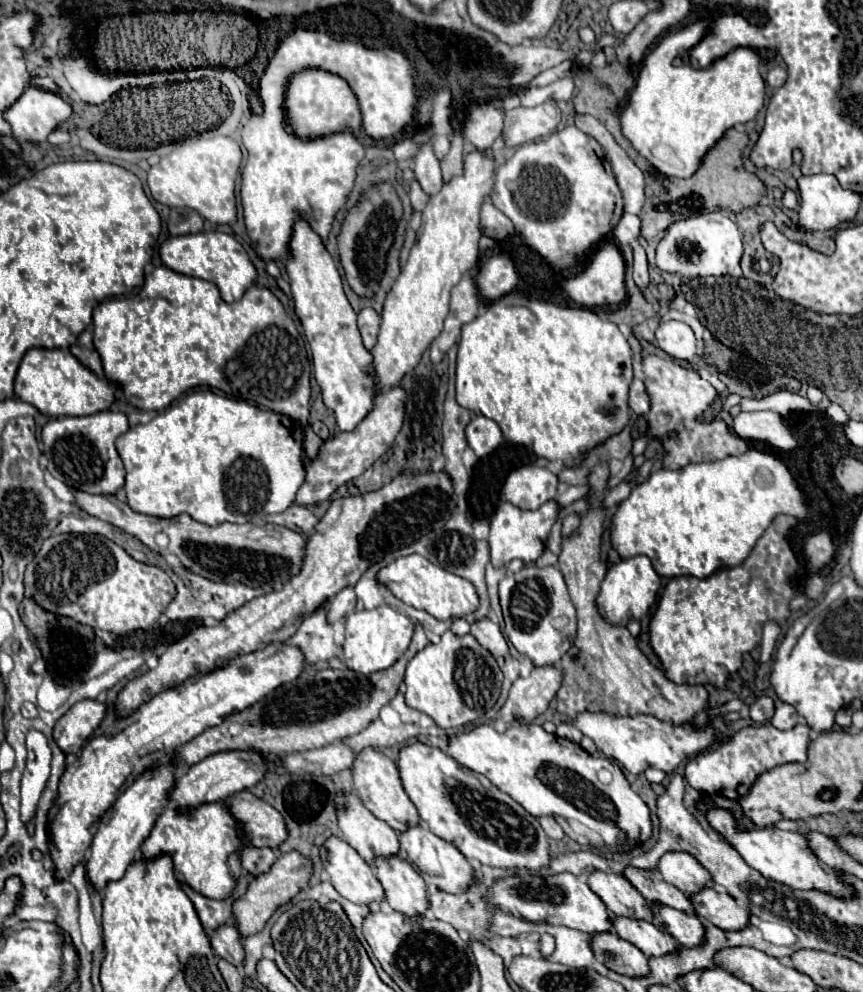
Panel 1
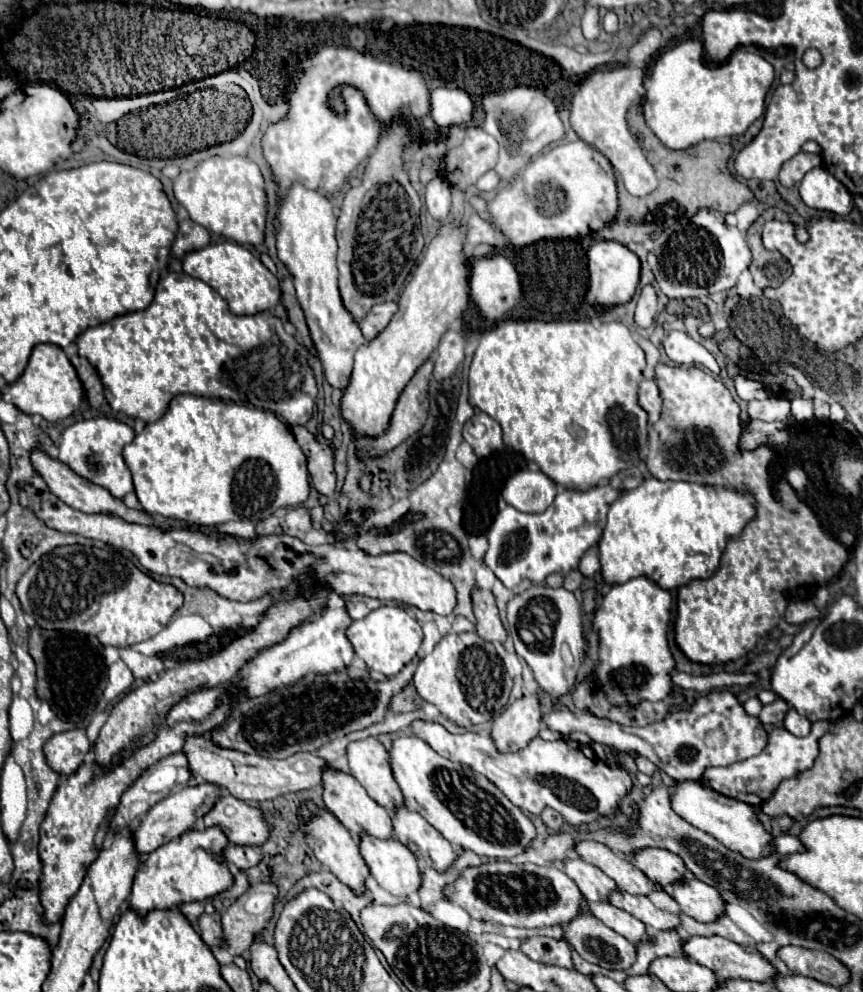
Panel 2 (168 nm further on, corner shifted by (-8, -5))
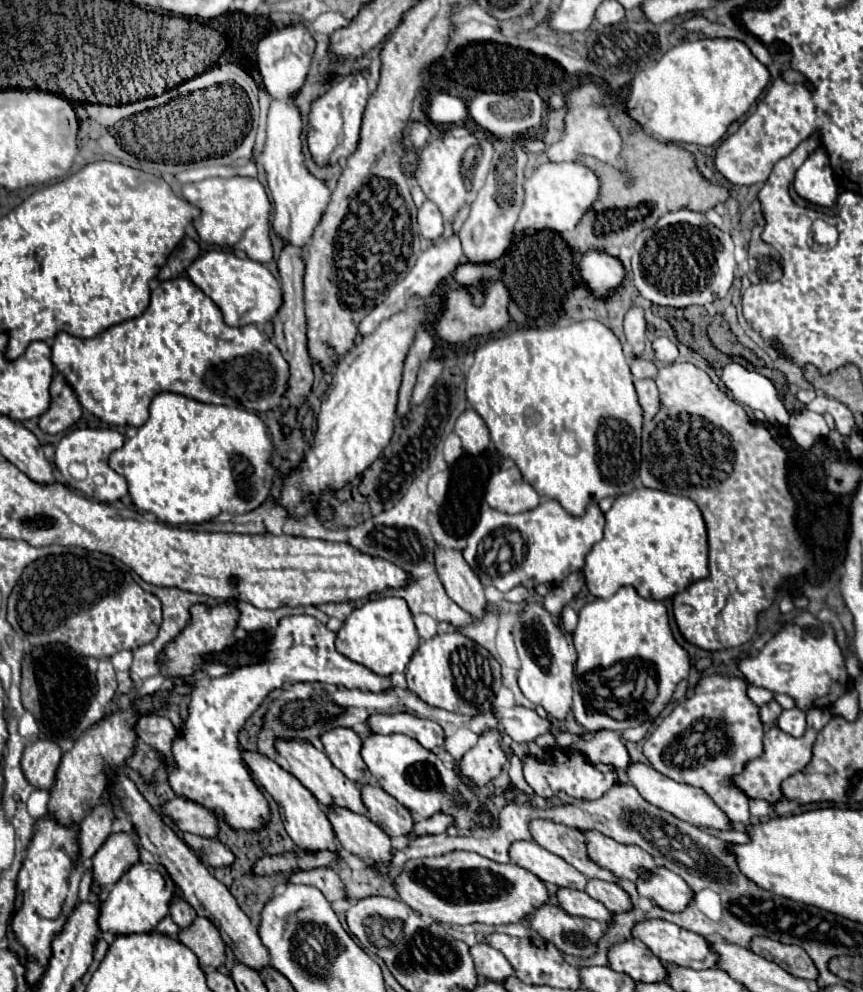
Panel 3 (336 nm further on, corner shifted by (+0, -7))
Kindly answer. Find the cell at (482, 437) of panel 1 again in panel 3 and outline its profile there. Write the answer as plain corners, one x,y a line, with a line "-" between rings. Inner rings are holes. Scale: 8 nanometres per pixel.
466,409
454,427
454,433
460,437
462,441
462,449
470,455
478,455
482,453
488,443
490,443
490,435
488,435
488,427
482,421
482,417
474,411
474,409

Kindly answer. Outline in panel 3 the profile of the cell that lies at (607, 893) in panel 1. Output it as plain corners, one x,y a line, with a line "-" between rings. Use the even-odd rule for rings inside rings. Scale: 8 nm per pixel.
514,841
510,845
510,863
534,873
542,881
556,887
576,887
582,891
588,881
562,857
546,851
534,841

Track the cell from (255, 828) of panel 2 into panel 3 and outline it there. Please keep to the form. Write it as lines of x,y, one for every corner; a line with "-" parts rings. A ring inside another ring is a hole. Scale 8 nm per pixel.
174,797
160,805
162,813
170,817
180,831
188,831
200,837
214,837
218,833
218,819
208,809
198,803
186,801
182,797

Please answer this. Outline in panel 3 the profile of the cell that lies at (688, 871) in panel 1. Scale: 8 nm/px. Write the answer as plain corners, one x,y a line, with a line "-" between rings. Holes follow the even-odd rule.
584,831
584,839
588,857
618,879
636,881
638,875
656,867
652,855
648,855
644,849
616,843
612,837
606,837
600,831

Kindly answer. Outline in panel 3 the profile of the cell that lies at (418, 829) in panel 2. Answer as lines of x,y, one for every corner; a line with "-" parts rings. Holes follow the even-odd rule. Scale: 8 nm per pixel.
362,785
360,797
366,807
366,815
390,837
408,835
408,827
412,827
410,811
404,805
396,803
396,799
392,799
392,795
388,795
382,787

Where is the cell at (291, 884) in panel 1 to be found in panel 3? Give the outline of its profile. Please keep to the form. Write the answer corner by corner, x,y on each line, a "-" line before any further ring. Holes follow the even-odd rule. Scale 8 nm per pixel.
196,917
190,927
178,933
178,941
196,953
200,967
224,965
224,941
206,917

